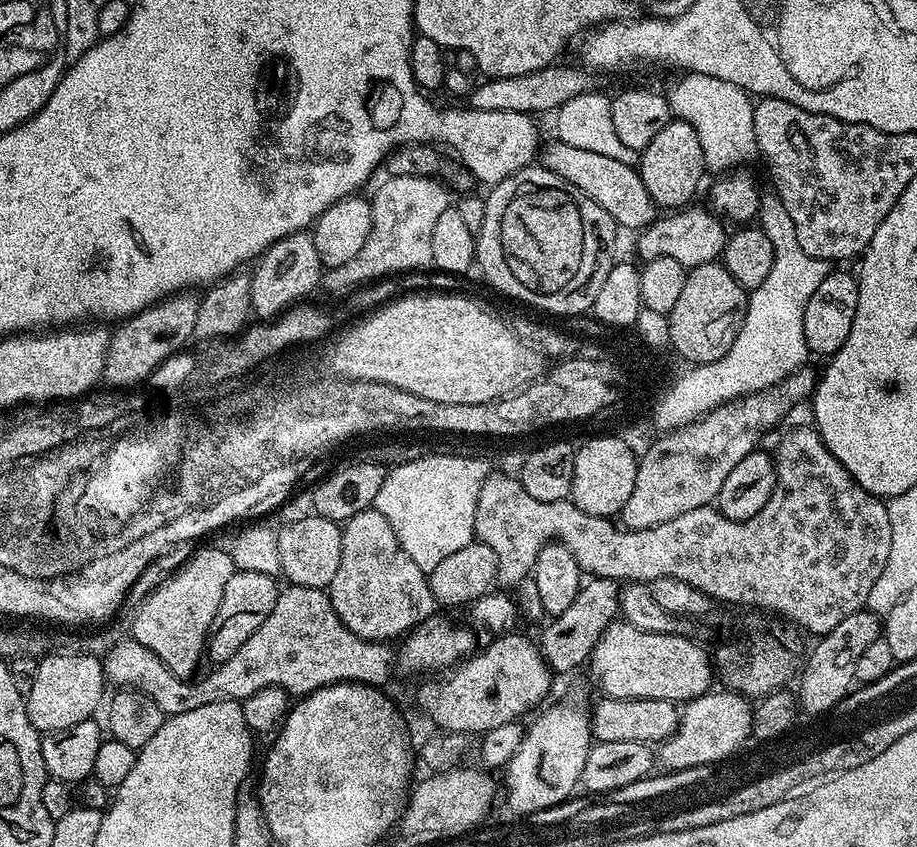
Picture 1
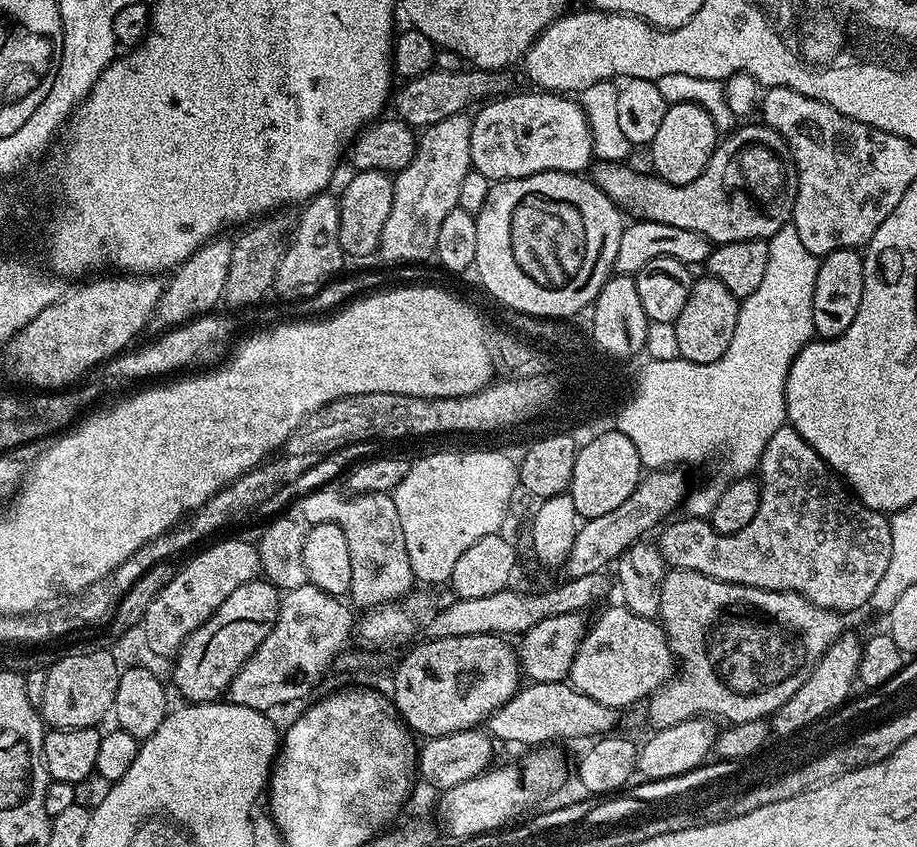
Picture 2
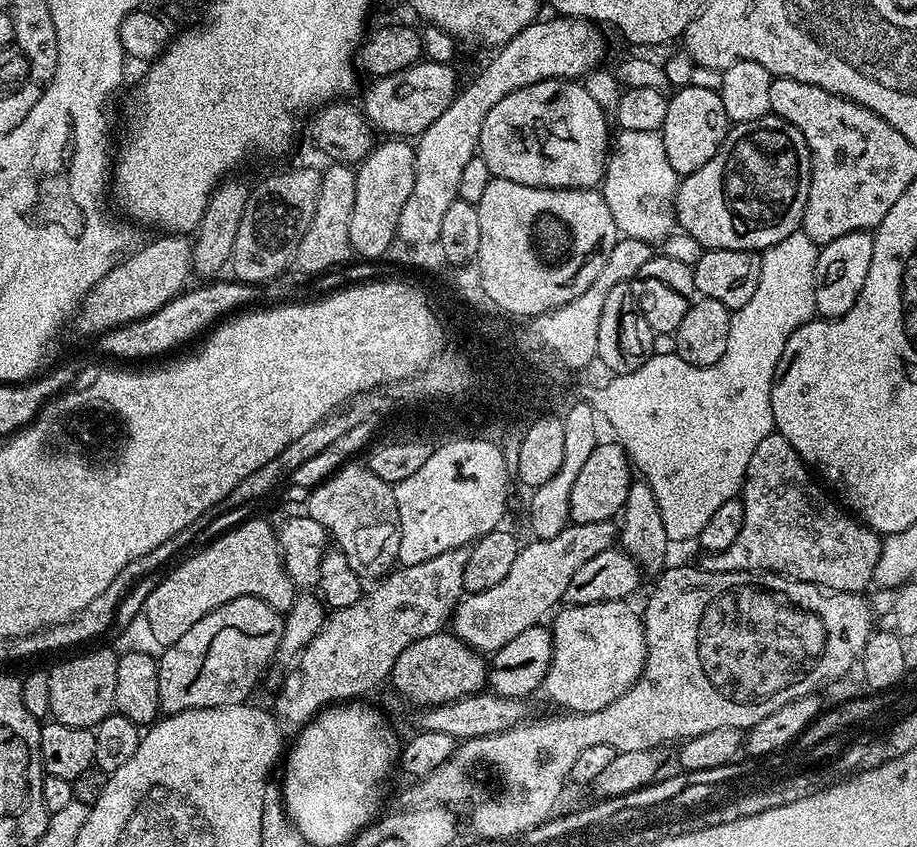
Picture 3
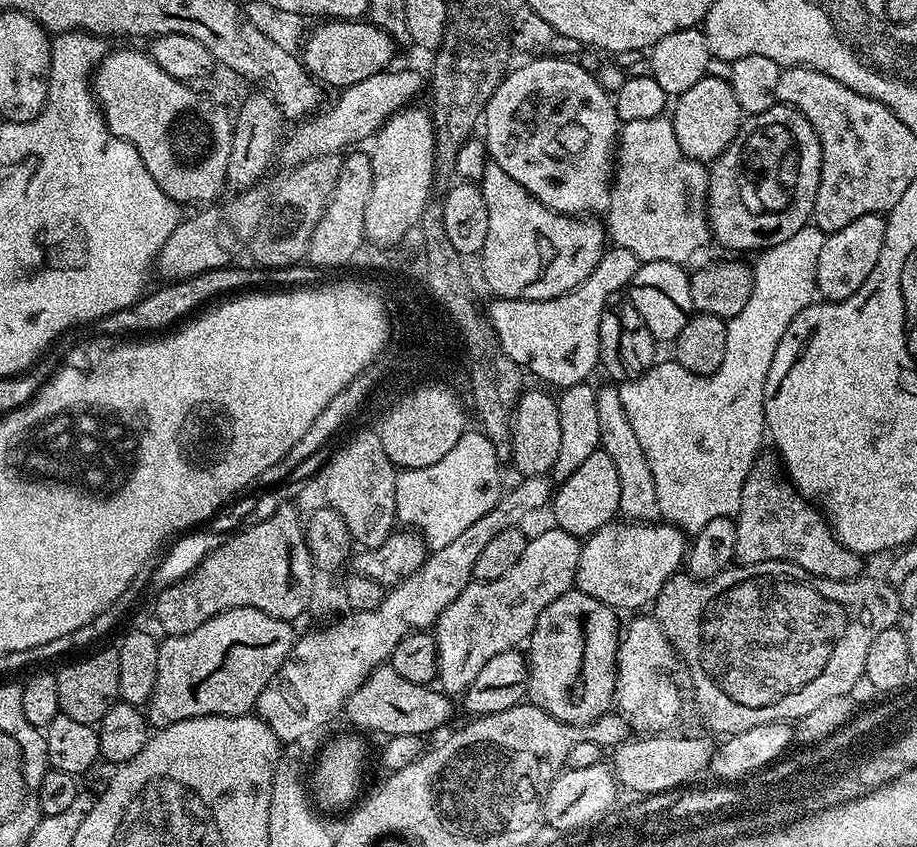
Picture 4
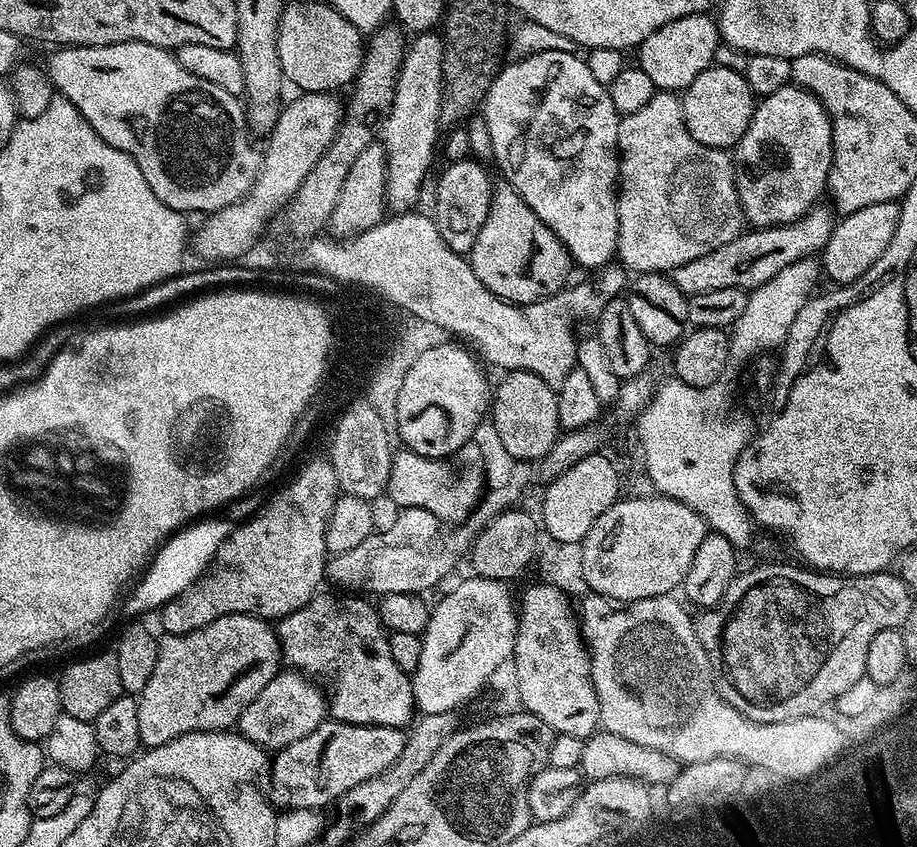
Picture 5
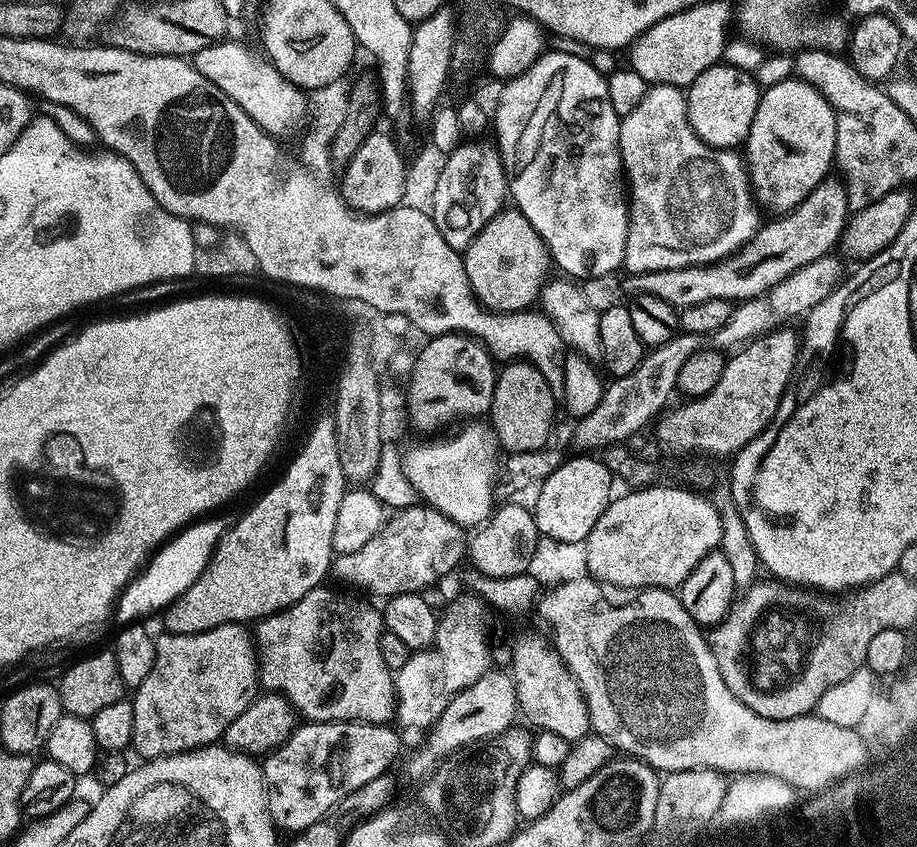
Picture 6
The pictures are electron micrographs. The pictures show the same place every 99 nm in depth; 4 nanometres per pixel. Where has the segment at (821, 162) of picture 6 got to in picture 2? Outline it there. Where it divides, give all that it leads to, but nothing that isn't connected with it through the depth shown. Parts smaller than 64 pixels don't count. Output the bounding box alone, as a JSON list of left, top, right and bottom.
[590,122,798,245]

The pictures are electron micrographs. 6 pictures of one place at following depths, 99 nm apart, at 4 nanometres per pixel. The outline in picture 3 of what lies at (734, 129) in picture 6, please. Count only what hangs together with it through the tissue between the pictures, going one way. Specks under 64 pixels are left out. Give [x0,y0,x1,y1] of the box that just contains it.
[659,83,730,178]

